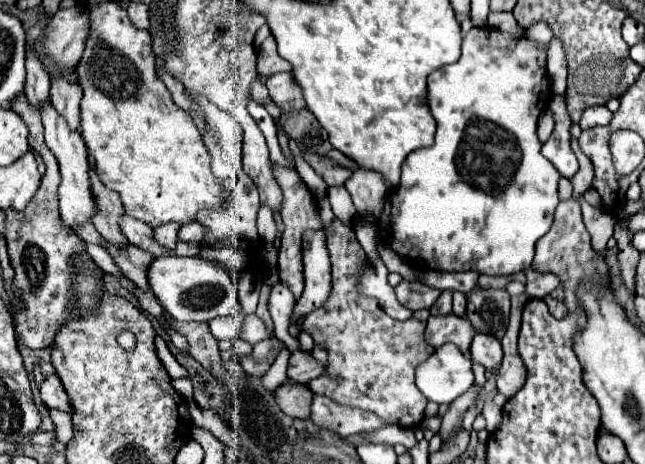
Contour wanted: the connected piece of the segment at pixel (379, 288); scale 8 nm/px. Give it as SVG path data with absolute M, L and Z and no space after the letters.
M369 260L365 272L363 272L363 278L361 278L361 284L359 284L359 290L365 294L365 296L375 296L381 304L381 308L395 320L407 320L413 316L413 310L405 308L397 296L395 296L395 290L387 284L387 268L385 264L379 260L379 262L373 262Z

